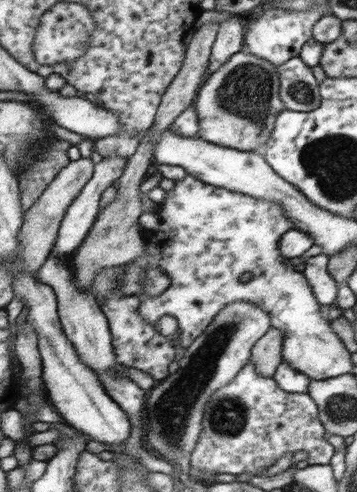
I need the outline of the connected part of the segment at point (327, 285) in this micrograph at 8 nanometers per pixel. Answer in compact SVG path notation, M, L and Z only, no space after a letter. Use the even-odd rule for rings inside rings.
M322 253L308 258L302 273L312 285L316 298L322 305L336 305L339 285L328 271L329 257Z

